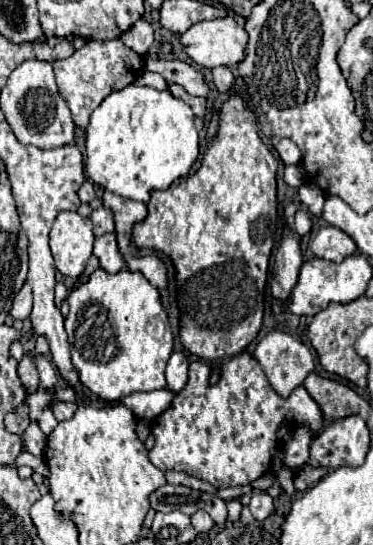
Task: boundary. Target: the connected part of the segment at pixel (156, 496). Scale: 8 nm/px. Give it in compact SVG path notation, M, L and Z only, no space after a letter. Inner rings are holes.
M163 485L161 489L153 491L149 495L149 505L157 513L169 513L169 511L181 511L187 515L193 515L195 511L203 509L211 515L211 519L217 525L227 523L227 501L219 499L217 495L191 489L185 485Z

